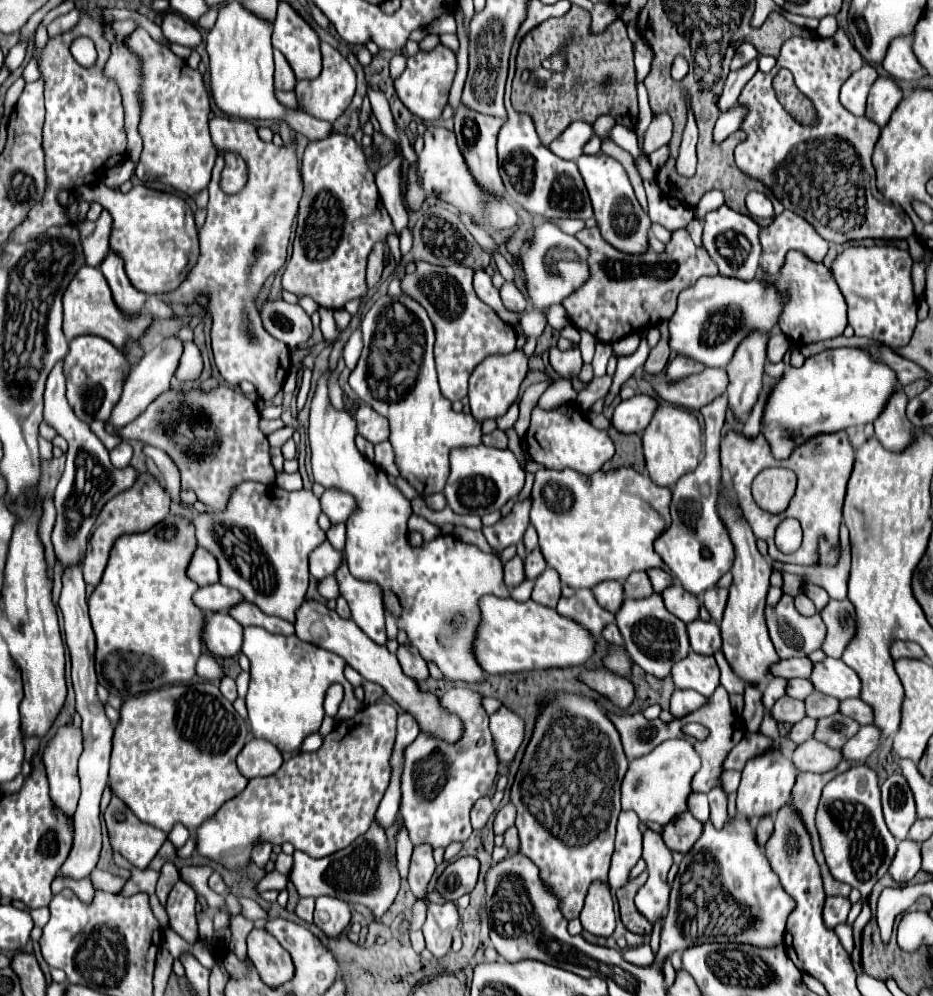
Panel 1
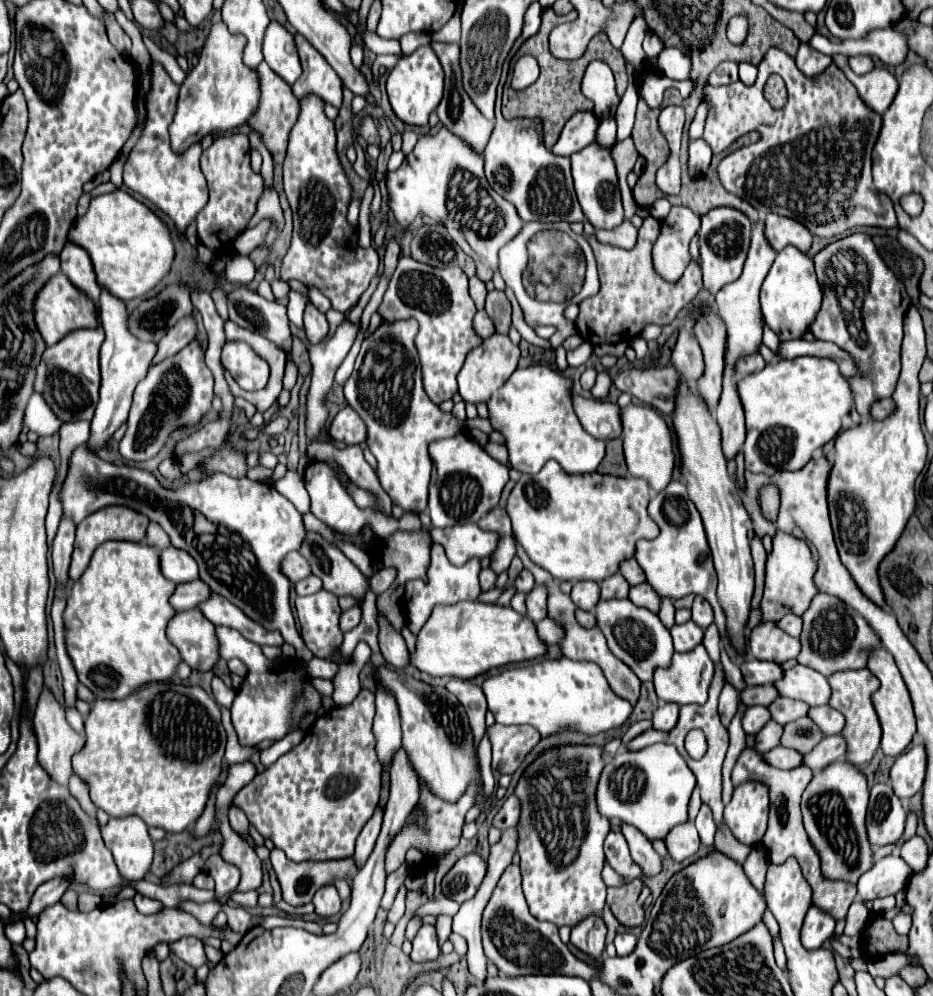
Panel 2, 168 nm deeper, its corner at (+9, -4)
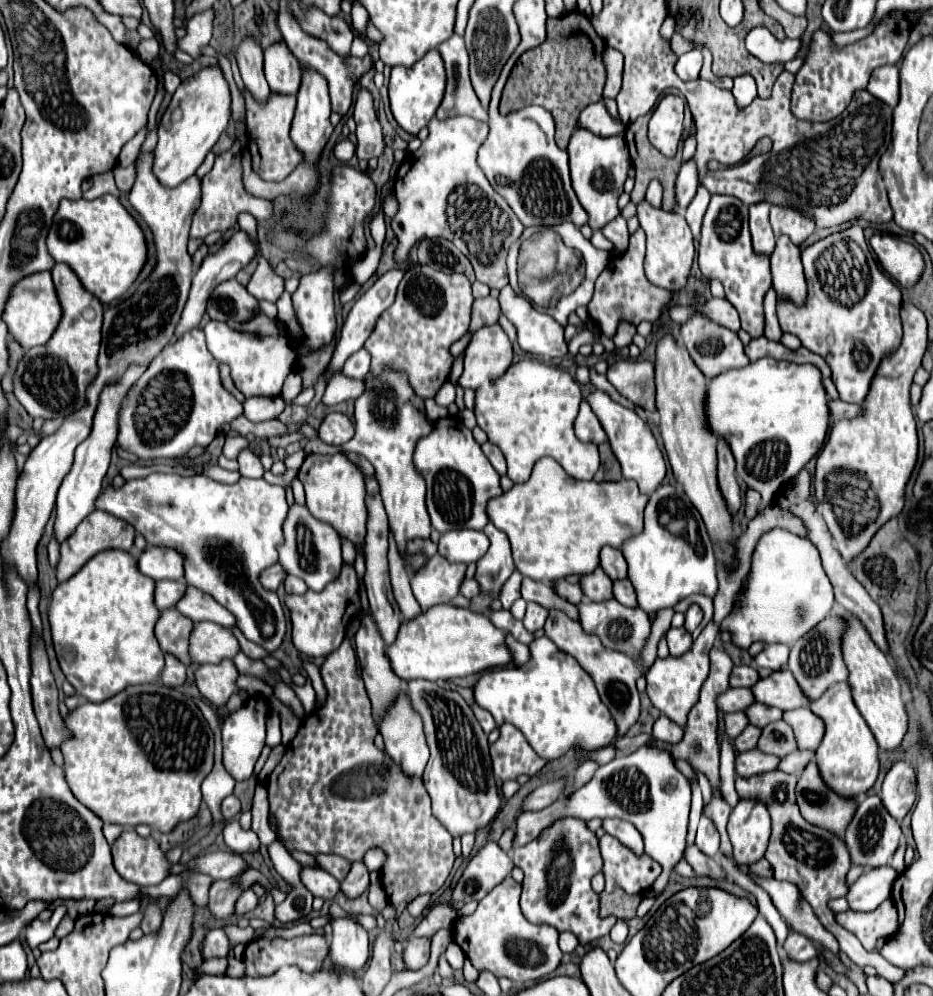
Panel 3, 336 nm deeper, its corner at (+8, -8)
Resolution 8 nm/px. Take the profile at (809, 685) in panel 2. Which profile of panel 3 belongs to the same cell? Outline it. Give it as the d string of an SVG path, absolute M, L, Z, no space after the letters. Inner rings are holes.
M791 671L773 673L767 679L757 681L757 685L753 685L751 689L757 701L771 707L779 707L783 711L811 705L809 697L803 693Z

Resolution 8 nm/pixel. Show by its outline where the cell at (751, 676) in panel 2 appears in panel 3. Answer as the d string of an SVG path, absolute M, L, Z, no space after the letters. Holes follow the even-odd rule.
M733 667L731 671L731 687L753 687L759 681L759 673L753 667Z

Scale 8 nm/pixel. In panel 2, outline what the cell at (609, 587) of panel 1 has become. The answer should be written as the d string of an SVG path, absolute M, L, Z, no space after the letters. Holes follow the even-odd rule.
M576 581L570 591L570 599L576 603L576 607L594 611L596 603L600 601L600 585L594 581Z

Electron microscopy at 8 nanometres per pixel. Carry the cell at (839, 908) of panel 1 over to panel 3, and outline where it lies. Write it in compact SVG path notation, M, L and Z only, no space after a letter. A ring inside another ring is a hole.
M789 933L783 949L795 961L809 961L817 957L817 947L801 933Z

